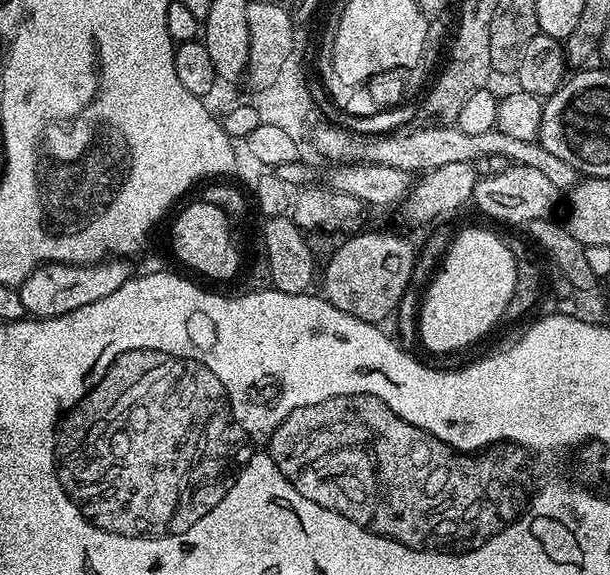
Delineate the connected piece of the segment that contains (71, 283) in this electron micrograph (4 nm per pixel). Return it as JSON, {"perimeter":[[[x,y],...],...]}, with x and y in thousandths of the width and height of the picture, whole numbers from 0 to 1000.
{"perimeter":[[[180,447],[162,457],[74,457],[59,464],[28,501],[43,550],[82,555],[136,537],[136,530],[149,530],[149,523],[169,523],[169,517],[189,510],[195,496],[220,483],[221,471],[211,466],[211,457],[205,447]]]}

